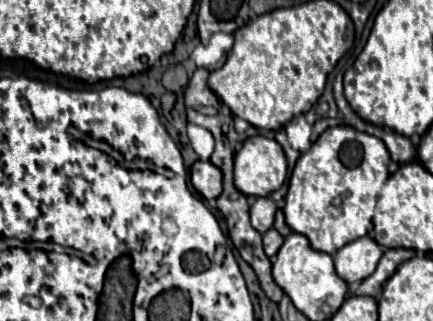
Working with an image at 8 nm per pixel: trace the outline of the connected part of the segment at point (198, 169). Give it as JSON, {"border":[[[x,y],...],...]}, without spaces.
{"border":[[[194,162],[194,166],[190,168],[190,180],[196,192],[206,200],[214,200],[222,192],[222,172],[212,162]]]}

